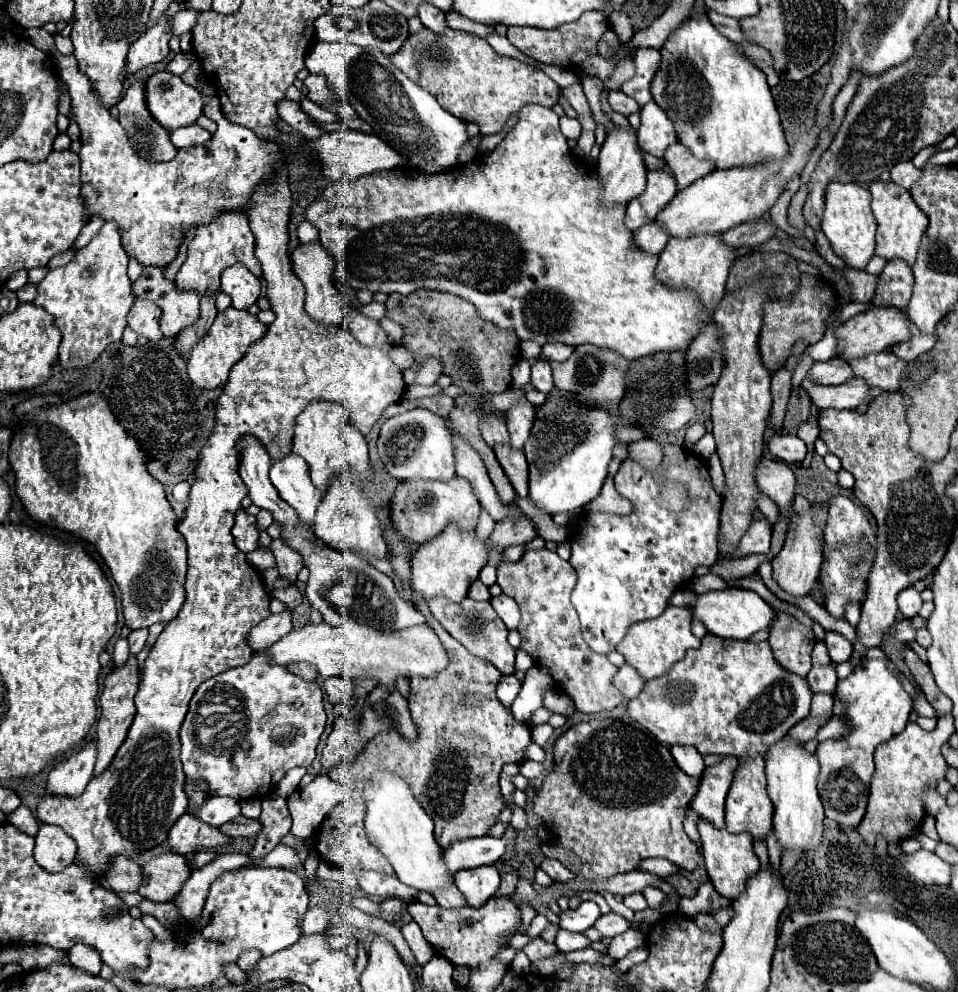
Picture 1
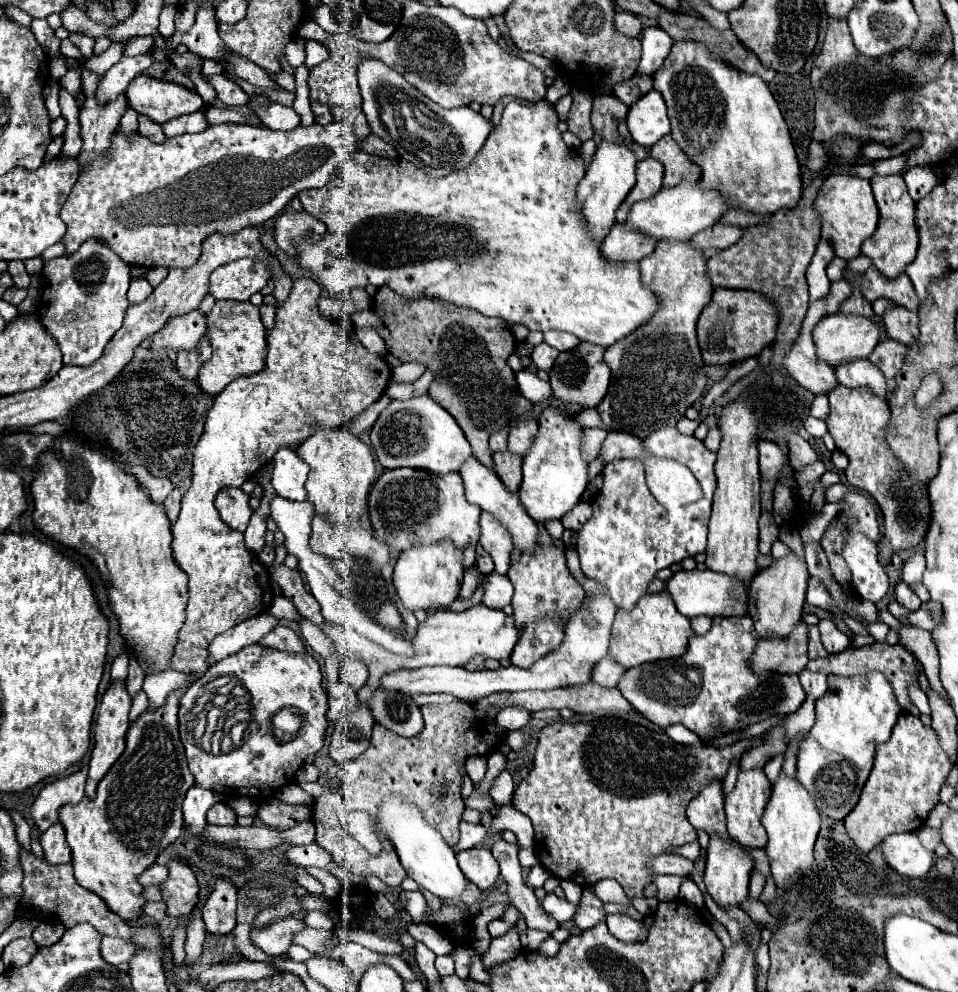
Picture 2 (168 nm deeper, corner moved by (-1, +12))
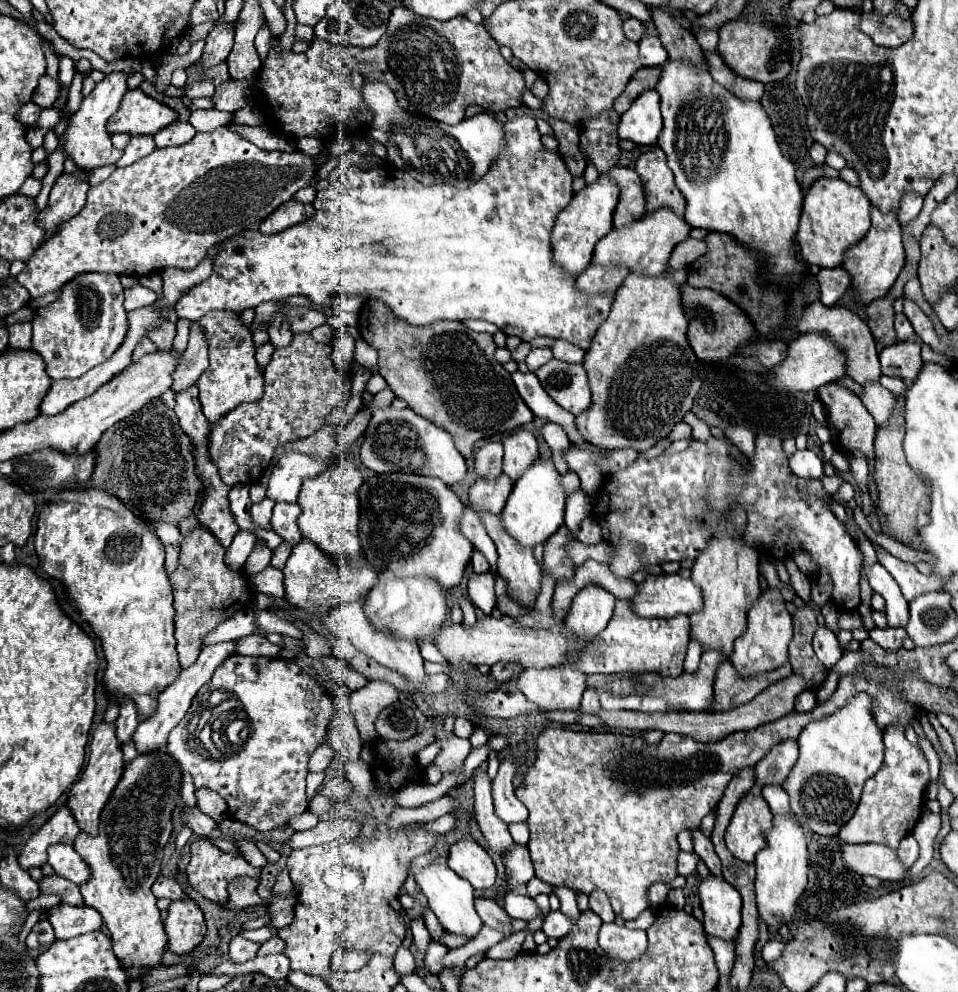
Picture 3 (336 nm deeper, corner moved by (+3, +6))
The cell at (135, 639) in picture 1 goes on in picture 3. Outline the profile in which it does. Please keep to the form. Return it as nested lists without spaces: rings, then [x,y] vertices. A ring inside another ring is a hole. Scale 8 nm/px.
[[[121,698],[119,704],[121,704],[121,712],[119,712],[119,718],[117,718],[115,726],[117,726],[119,746],[123,748],[133,738],[133,732],[135,732],[135,726],[139,724],[139,720],[137,720],[135,704],[129,698]]]

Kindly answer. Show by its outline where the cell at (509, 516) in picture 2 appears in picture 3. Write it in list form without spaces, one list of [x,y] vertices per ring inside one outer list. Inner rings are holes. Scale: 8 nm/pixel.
[[[479,512],[479,516],[487,528],[487,534],[491,536],[491,540],[497,546],[497,554],[499,554],[497,574],[505,580],[507,594],[511,594],[511,598],[515,598],[515,602],[519,602],[519,606],[527,606],[527,612],[531,612],[535,606],[535,596],[539,594],[539,588],[541,588],[541,566],[535,562],[533,550],[521,548],[517,542],[513,542],[511,536],[505,534],[505,530],[501,526],[501,516],[495,516],[489,512]]]

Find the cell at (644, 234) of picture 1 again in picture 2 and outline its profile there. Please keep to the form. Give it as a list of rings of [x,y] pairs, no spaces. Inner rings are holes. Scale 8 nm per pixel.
[[[615,224],[609,236],[603,240],[603,256],[611,262],[627,262],[627,260],[643,260],[655,250],[655,238],[633,230],[625,224]]]

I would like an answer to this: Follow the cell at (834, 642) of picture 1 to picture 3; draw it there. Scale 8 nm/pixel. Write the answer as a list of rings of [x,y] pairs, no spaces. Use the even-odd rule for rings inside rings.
[[[821,626],[821,628],[815,632],[813,648],[815,648],[815,654],[817,654],[819,662],[821,662],[825,668],[835,666],[835,662],[839,662],[839,658],[841,658],[841,648],[839,648],[837,636],[835,636],[829,628],[825,628],[825,626]]]

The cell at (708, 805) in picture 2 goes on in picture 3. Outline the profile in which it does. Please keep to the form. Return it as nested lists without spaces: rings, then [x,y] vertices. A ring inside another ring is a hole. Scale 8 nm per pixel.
[[[693,828],[693,844],[695,844],[695,852],[707,864],[709,872],[715,878],[721,878],[721,862],[719,862],[719,856],[715,854],[711,840],[699,828]]]

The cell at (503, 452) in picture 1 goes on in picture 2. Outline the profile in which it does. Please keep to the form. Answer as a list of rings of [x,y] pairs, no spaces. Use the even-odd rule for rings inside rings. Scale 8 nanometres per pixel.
[[[505,450],[505,452],[495,452],[493,460],[495,460],[495,472],[503,480],[503,484],[511,488],[511,492],[517,492],[521,484],[521,460],[523,458]]]

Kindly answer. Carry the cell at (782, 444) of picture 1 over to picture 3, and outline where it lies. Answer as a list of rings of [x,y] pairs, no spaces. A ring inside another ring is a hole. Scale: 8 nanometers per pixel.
[[[797,450],[789,458],[789,468],[793,474],[803,478],[821,478],[823,476],[823,462],[811,450]]]

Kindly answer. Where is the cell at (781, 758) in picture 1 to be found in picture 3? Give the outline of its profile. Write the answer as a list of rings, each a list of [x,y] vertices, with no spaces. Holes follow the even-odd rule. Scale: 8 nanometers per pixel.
[[[775,816],[773,828],[767,834],[769,846],[763,848],[757,858],[757,878],[755,878],[755,900],[757,900],[757,910],[759,918],[769,926],[769,928],[779,928],[781,924],[787,924],[793,914],[799,896],[803,894],[807,886],[807,840],[805,834],[799,826],[799,822],[793,820],[793,816]]]

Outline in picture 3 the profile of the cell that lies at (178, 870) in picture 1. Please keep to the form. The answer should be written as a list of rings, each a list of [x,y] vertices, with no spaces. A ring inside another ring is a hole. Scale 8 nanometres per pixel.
[[[181,900],[181,902],[171,902],[167,920],[165,920],[165,932],[169,936],[169,950],[175,954],[189,954],[195,950],[205,932],[207,924],[203,918],[203,912],[193,900]]]

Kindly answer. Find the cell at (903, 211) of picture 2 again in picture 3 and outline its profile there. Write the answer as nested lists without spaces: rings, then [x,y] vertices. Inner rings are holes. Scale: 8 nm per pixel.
[[[871,208],[871,228],[855,246],[847,248],[845,260],[841,268],[851,276],[851,288],[855,290],[855,298],[863,304],[869,304],[877,298],[883,298],[895,284],[901,268],[903,268],[905,252],[901,242],[901,226],[895,214],[879,214],[879,208]]]

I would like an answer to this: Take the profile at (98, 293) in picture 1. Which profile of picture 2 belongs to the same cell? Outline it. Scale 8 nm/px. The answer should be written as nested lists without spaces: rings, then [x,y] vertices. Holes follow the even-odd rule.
[[[87,240],[71,256],[59,256],[45,262],[41,272],[41,310],[39,316],[49,334],[59,342],[63,364],[87,366],[95,362],[113,334],[121,328],[129,308],[127,288],[131,284],[129,264],[123,264],[105,240]]]

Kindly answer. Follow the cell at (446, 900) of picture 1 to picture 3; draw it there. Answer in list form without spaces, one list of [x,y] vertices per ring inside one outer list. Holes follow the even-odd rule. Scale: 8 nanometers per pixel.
[[[475,898],[475,910],[481,916],[485,926],[495,928],[495,930],[503,932],[505,936],[511,934],[511,916],[495,900]]]

